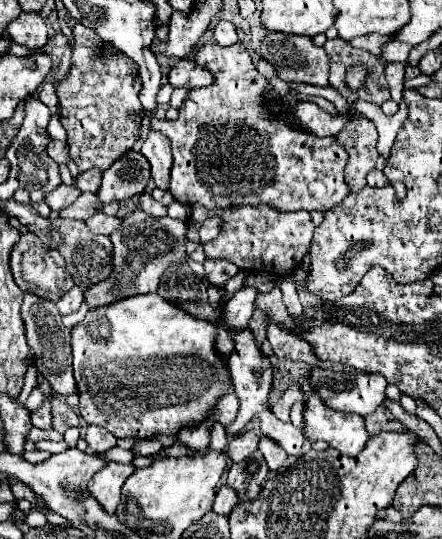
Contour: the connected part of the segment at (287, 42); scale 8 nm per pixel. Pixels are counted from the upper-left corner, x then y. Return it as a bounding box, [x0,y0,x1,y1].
[259,32,329,86]

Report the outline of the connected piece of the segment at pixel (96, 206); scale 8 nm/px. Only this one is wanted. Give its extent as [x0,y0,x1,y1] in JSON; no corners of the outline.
[59,192,101,220]

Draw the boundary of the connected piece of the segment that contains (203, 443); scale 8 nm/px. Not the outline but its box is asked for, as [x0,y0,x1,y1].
[177,418,213,452]

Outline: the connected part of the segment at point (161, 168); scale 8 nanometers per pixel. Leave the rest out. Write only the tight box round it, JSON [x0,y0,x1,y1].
[141,130,171,190]

